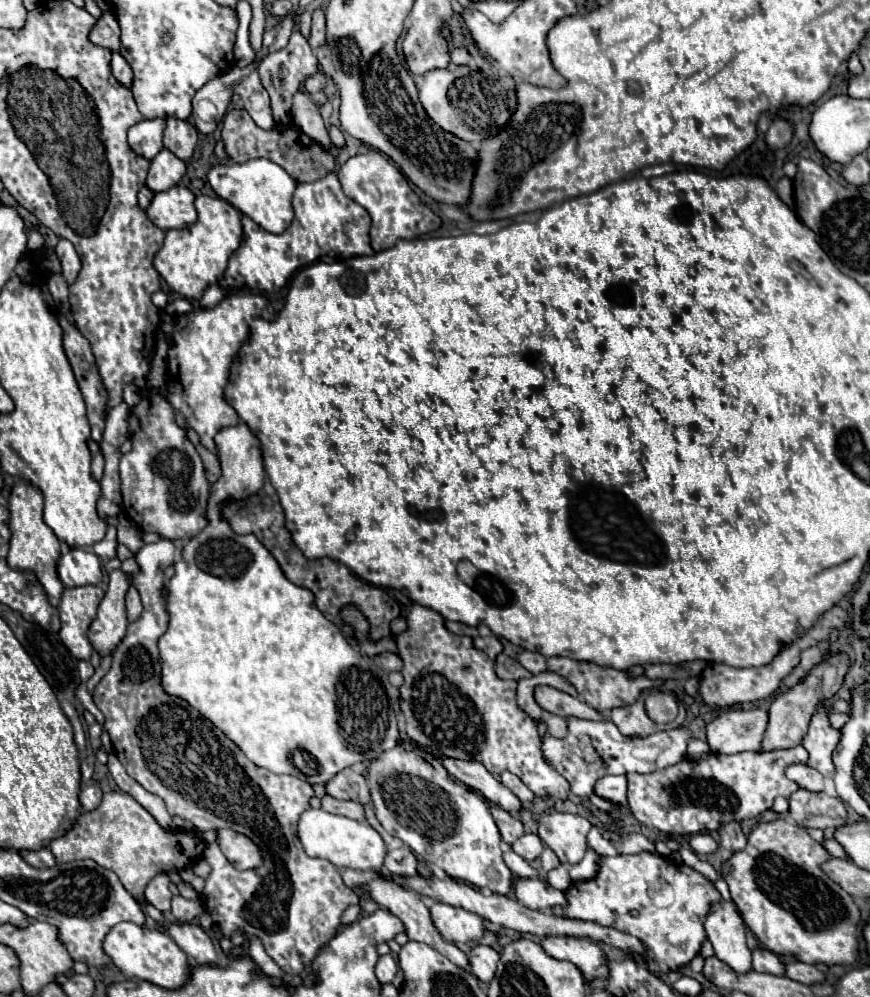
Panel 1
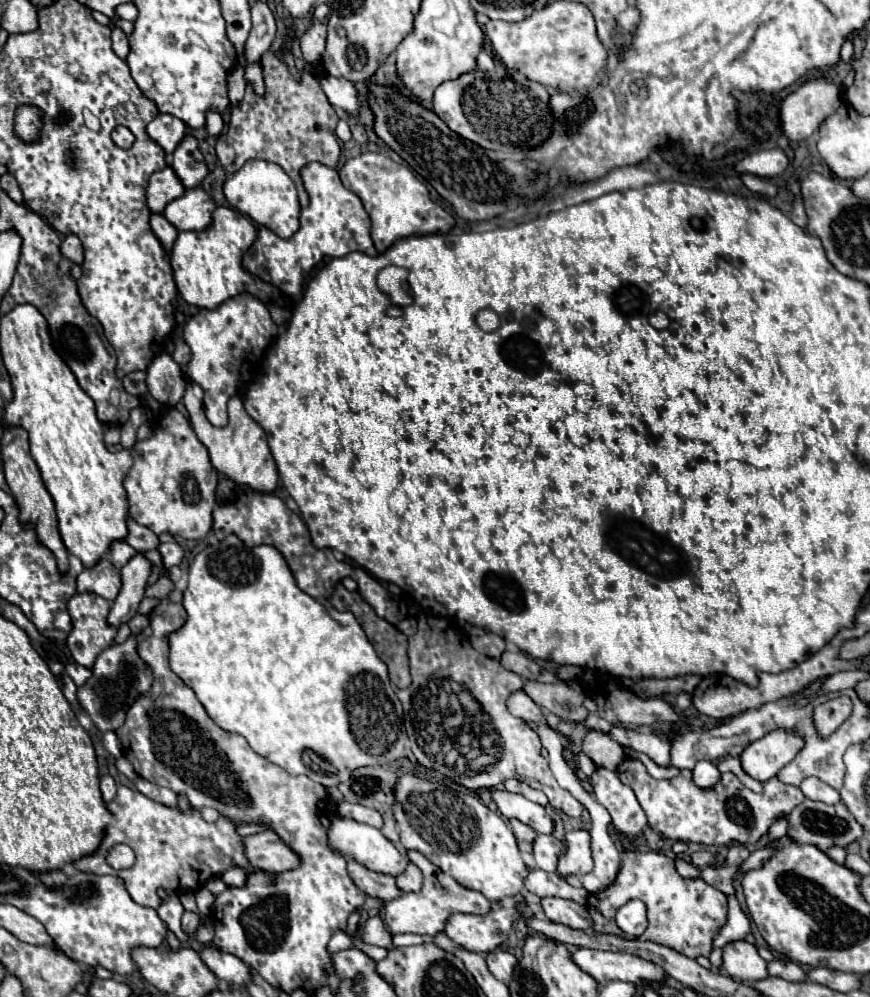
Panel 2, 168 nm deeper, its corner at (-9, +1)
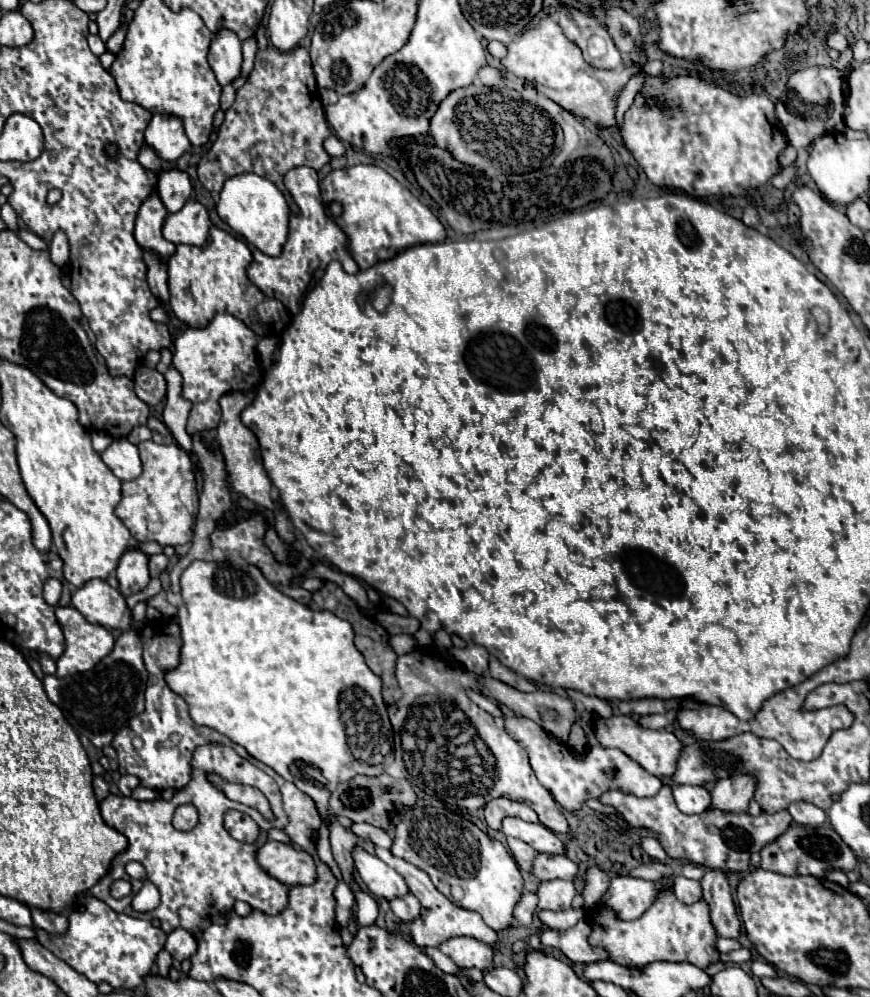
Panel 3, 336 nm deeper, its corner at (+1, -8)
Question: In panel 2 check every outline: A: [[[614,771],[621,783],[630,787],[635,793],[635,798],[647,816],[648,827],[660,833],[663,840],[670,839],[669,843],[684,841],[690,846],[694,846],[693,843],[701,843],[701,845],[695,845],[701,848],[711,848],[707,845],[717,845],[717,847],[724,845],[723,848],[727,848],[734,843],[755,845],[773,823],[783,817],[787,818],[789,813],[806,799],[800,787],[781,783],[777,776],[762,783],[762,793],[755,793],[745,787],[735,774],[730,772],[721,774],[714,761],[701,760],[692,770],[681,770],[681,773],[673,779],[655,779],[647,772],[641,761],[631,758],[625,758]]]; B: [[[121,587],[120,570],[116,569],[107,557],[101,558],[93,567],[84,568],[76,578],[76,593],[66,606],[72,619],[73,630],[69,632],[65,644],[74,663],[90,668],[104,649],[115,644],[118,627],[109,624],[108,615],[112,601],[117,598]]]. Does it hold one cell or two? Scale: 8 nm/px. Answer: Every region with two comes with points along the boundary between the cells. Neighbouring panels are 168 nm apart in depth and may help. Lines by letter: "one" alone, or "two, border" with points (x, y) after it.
A: two, border (692, 770), (690, 778), (700, 788), (710, 788), (720, 779), (721, 774)
B: two, border (76, 592), (94, 592), (111, 602)

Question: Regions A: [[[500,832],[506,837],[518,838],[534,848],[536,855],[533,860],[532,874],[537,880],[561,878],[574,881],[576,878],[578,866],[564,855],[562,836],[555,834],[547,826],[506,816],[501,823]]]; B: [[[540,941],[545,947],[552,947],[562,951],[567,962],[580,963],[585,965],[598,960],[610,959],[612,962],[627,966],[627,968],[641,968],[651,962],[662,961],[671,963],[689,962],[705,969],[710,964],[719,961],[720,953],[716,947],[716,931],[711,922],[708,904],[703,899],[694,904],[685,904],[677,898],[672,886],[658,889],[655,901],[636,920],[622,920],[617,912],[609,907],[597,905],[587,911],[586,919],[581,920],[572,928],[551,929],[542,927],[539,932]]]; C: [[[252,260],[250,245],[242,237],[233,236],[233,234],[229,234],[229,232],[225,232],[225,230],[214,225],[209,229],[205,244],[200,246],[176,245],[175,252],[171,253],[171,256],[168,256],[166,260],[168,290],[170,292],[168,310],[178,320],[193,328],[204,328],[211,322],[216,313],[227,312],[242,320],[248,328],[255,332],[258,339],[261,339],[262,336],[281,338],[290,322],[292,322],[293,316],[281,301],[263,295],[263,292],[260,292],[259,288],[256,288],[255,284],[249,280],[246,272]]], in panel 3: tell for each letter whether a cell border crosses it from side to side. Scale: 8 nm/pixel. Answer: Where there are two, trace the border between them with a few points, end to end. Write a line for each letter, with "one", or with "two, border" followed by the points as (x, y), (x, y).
A: two, border (536, 853), (561, 853), (563, 855)
B: two, border (587, 918), (590, 927), (588, 941), (593, 946), (598, 946), (605, 950), (608, 958)
C: one

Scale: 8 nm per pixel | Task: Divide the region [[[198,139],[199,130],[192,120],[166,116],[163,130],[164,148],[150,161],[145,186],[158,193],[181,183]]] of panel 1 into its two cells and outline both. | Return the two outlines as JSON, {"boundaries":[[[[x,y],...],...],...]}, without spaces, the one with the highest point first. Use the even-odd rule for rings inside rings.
{"boundaries":[[[[166,116],[163,130],[163,146],[173,155],[189,162],[193,157],[199,139],[199,130],[193,125],[192,120],[182,120]]],[[[163,148],[150,161],[145,186],[155,193],[168,190],[181,183],[187,169],[187,162],[173,155],[168,148]]]]}

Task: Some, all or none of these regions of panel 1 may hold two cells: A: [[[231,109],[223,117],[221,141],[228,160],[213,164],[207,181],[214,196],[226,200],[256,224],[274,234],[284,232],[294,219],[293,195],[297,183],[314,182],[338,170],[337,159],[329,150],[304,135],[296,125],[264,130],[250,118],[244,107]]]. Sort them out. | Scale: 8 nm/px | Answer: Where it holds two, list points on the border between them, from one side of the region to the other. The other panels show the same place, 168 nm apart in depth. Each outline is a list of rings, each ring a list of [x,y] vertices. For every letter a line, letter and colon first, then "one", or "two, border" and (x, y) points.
A: two, border (229, 161), (242, 162), (256, 157), (267, 157), (275, 161), (296, 183)

